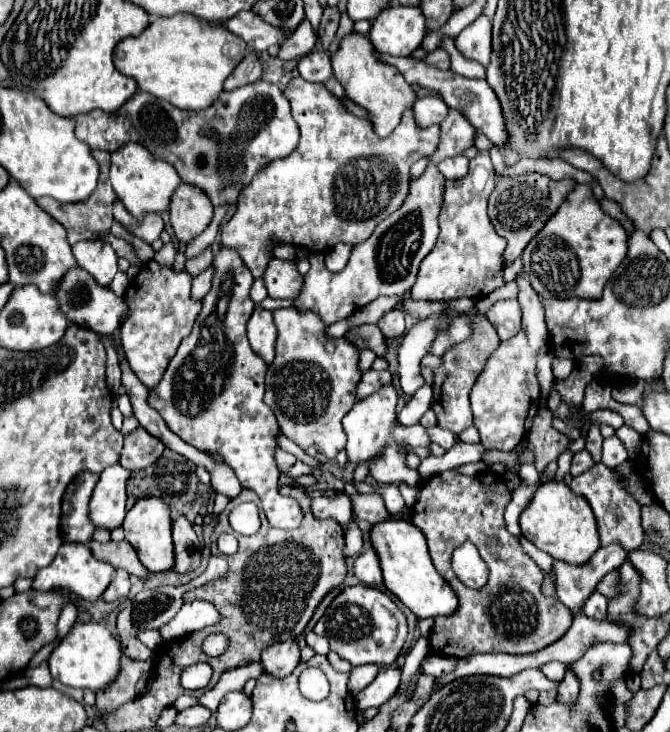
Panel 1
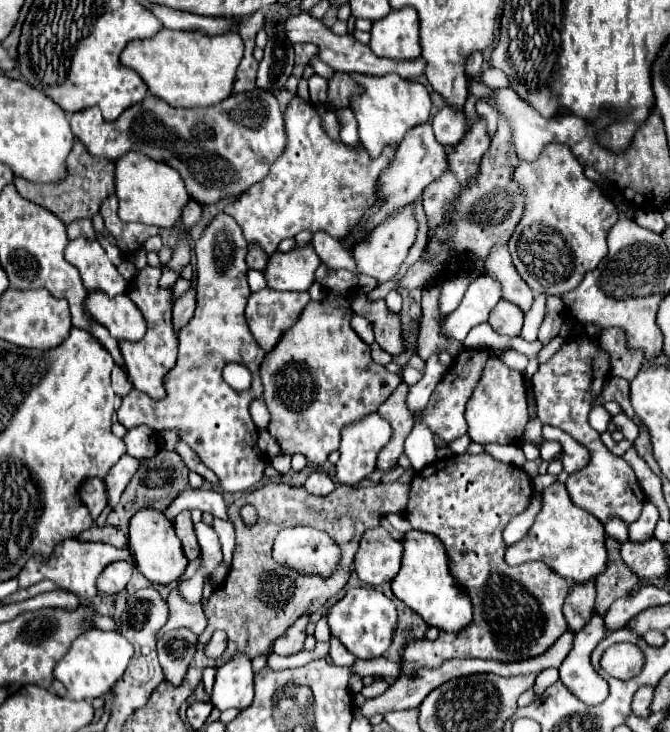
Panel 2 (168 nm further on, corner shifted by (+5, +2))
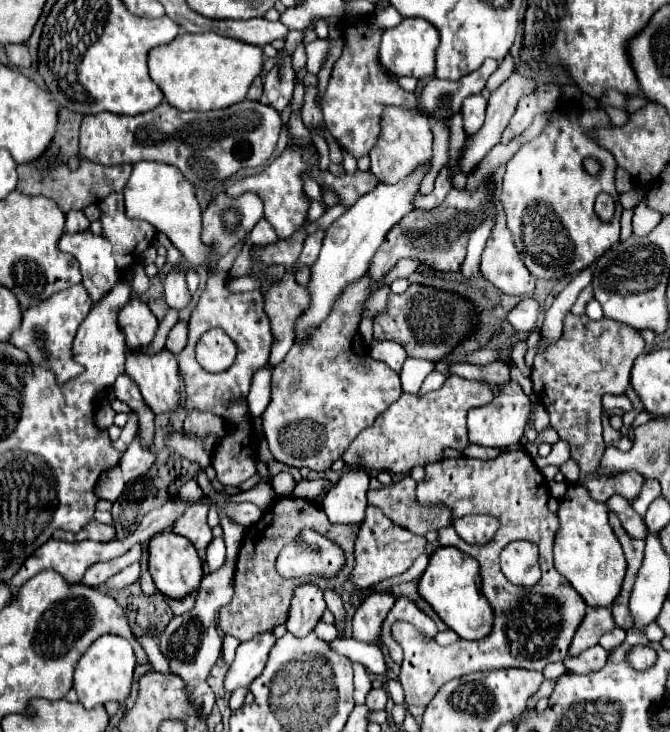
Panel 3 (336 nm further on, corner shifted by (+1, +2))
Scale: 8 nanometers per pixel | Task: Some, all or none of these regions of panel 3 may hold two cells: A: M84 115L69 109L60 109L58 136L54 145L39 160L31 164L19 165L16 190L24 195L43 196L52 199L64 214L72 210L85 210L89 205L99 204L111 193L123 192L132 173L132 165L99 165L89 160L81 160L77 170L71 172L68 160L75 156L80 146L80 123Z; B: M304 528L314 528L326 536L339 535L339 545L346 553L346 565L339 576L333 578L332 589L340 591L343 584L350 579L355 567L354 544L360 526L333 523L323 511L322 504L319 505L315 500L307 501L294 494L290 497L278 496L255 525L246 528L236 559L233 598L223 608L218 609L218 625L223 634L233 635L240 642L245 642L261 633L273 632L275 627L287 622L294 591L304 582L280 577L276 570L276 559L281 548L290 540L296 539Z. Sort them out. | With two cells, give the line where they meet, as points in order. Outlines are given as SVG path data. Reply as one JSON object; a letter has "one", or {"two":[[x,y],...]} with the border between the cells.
{"A":"one","B":"one"}

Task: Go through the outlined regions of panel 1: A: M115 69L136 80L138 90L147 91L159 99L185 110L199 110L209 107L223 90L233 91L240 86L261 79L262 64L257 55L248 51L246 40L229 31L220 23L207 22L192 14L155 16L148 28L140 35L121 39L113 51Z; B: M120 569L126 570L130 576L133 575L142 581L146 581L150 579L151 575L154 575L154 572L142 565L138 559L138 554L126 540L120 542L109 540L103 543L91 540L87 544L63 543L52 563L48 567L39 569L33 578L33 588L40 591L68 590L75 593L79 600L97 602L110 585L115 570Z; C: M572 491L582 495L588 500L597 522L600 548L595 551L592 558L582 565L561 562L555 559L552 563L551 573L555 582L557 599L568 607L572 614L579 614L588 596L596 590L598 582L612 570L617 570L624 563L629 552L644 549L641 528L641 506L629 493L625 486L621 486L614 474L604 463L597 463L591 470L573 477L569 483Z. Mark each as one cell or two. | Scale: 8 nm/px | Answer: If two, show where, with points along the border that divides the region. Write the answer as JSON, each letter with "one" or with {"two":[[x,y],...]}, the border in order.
{"A":{"two":[[248,51],[223,81],[223,89]]},"B":{"two":[[87,543],[91,553],[96,558],[106,562],[114,570]]},"C":{"two":[[601,546],[617,542],[628,552]]}}

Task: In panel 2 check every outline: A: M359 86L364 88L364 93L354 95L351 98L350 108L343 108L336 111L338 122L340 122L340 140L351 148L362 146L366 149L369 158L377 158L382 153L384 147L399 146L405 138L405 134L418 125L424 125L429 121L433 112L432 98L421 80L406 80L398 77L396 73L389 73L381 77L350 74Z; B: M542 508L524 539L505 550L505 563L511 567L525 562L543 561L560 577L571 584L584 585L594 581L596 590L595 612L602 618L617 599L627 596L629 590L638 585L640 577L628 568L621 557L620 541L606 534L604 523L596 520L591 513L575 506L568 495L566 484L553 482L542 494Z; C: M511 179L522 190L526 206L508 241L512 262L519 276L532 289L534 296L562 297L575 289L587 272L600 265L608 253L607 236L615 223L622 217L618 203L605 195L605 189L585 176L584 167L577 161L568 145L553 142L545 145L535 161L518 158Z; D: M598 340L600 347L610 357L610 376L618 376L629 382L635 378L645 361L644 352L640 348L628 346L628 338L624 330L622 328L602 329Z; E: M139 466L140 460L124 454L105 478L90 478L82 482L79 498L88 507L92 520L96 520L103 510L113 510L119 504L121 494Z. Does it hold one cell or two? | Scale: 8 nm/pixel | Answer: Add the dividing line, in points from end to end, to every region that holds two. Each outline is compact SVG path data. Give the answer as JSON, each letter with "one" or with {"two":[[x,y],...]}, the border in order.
{"A":{"two":[[349,108],[355,117],[357,134],[362,145]]},"B":{"two":[[608,536],[605,539],[606,568],[594,580]]},"C":"one","D":"one","E":{"two":[[104,478],[106,493],[107,508]]}}

